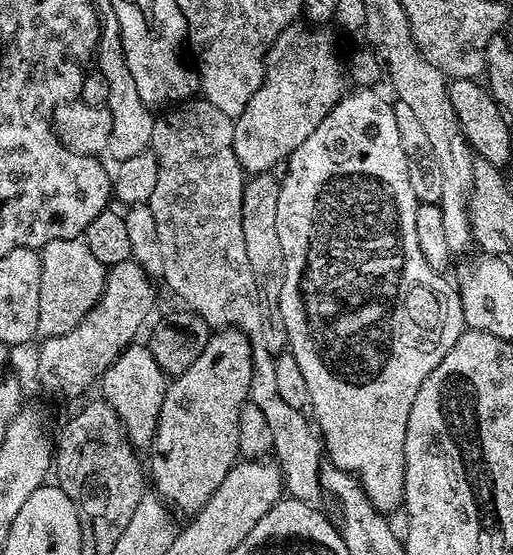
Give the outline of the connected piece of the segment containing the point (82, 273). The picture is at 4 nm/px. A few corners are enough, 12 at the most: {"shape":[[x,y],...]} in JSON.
{"shape":[[85,237],[42,247],[43,339],[72,332],[104,292]]}

